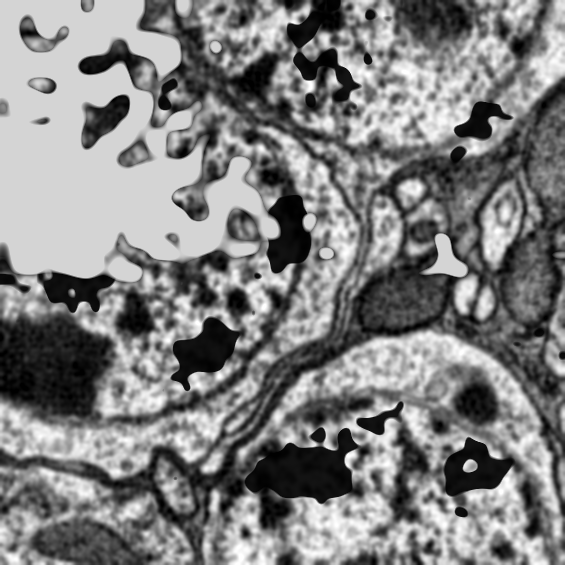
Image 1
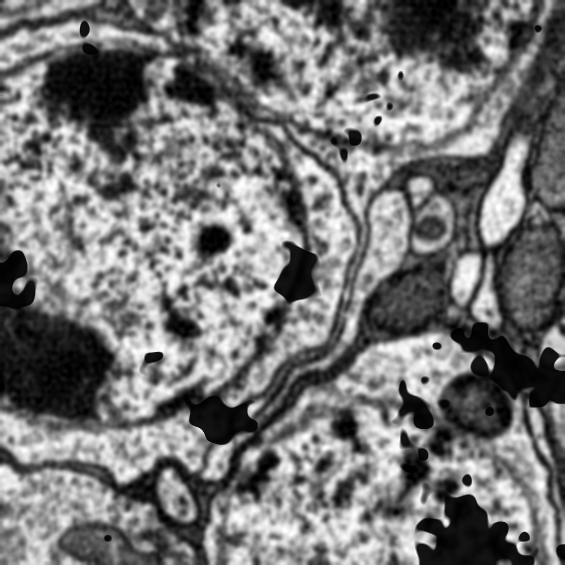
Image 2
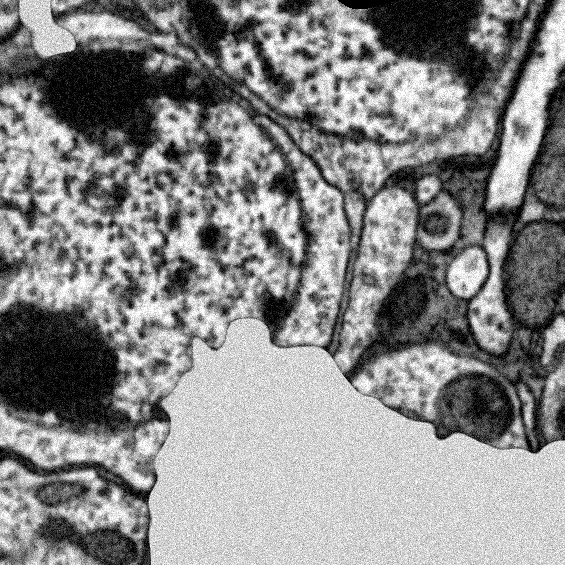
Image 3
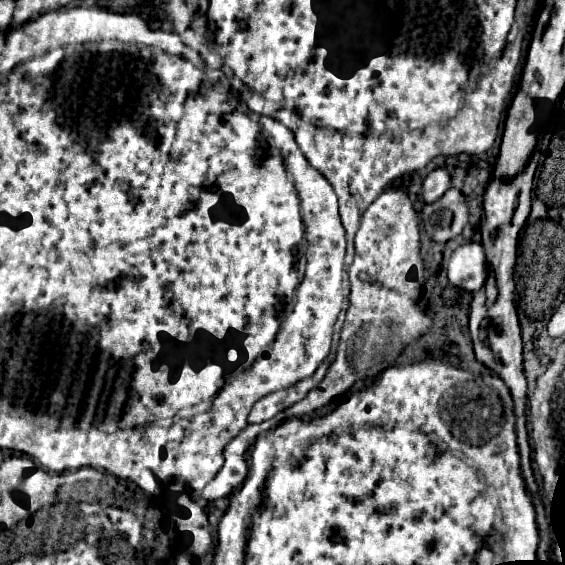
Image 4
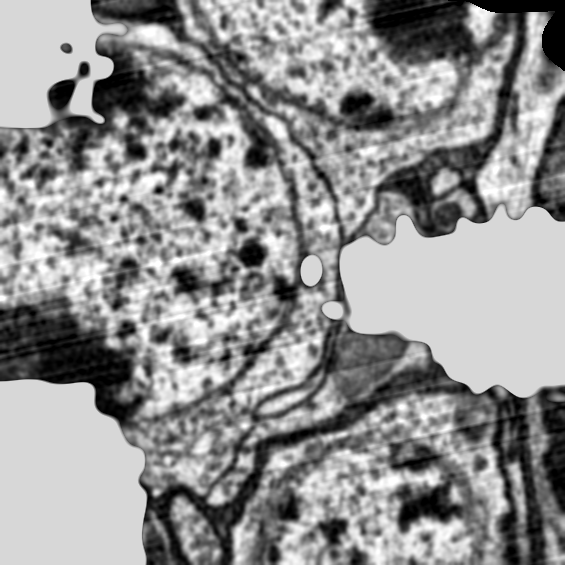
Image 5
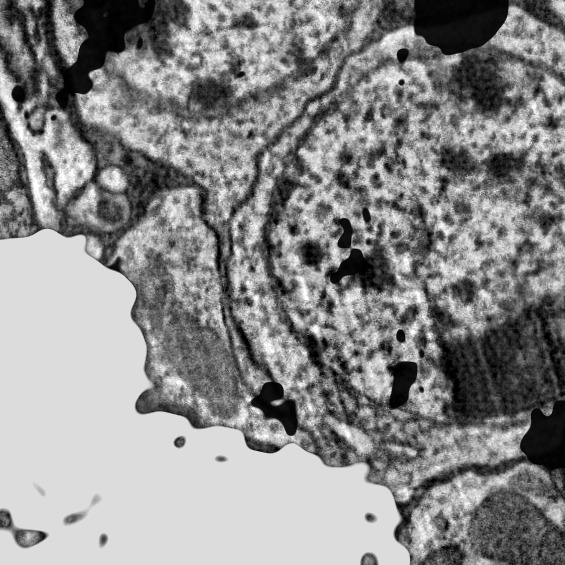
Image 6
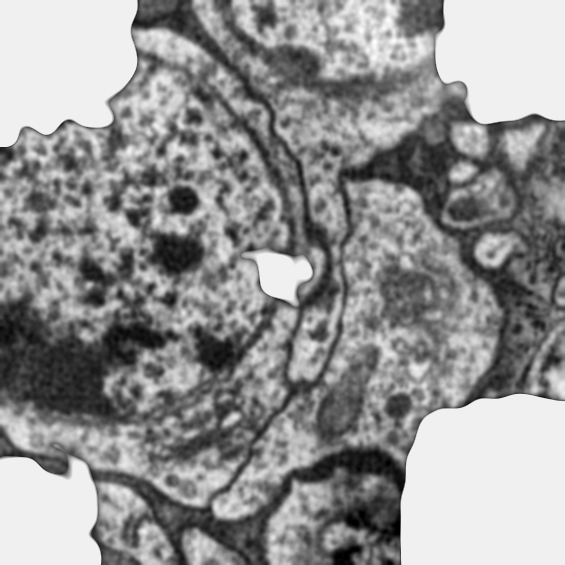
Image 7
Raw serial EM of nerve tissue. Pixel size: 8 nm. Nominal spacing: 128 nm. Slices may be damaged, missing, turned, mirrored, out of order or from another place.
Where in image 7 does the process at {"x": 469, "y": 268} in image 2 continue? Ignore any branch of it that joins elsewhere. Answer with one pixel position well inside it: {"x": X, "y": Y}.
{"x": 492, "y": 250}

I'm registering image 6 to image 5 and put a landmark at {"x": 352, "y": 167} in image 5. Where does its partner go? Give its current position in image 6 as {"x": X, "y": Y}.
{"x": 212, "y": 167}

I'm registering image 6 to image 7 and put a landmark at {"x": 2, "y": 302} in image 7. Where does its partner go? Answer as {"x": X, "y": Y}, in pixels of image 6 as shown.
{"x": 562, "y": 302}

